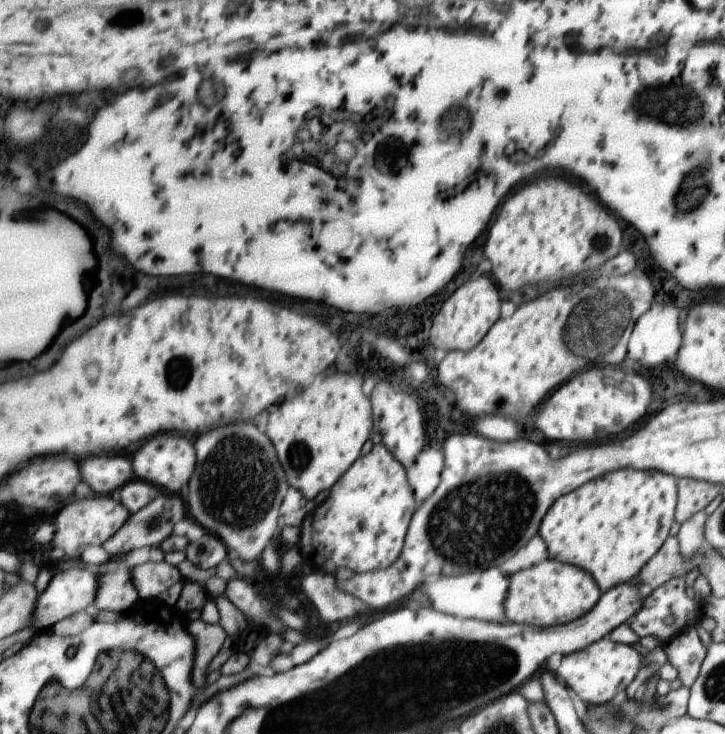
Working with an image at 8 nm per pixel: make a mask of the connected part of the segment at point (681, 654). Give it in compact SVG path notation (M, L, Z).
M691 638L663 646L667 660L677 672L681 687L689 688L695 680L705 656L705 647L698 640Z

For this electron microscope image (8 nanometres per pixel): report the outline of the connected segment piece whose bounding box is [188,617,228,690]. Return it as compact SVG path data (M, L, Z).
M200 617L188 622L188 630L193 630L200 643L200 648L197 649L197 670L193 670L193 683L197 682L196 690L201 690L207 684L209 662L221 652L228 634L219 622L207 624Z

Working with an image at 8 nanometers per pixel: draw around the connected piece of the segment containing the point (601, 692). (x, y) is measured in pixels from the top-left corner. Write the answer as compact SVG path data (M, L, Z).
M604 636L584 649L564 654L553 674L559 676L564 685L571 688L586 704L604 704L610 702L617 692L624 692L639 664L641 658L631 645L613 642Z

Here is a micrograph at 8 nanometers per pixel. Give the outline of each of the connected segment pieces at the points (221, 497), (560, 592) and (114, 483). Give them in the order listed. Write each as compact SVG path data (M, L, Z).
M243 422L243 424L229 424L229 426L223 426L223 428L211 430L209 434L203 434L203 436L197 440L195 446L197 446L198 456L197 468L196 472L193 473L192 480L189 482L189 487L187 489L191 490L191 498L189 498L189 502L187 502L189 504L191 518L194 522L201 525L204 530L219 537L228 548L237 550L237 554L241 554L243 560L261 558L263 550L267 548L267 543L271 540L273 540L274 543L277 542L272 538L275 536L277 528L279 528L279 508L281 508L281 504L283 504L285 494L289 494L289 484L287 484L287 488L285 488L285 482L287 482L287 478L285 478L285 469L281 464L280 458L277 456L277 452L275 452L275 446L273 446L271 438L269 438L265 432L261 432L261 426L257 426L257 422Z
M547 559L531 568L508 576L507 596L503 600L503 616L509 623L526 623L537 627L557 626L583 617L596 605L602 593L592 575L556 559Z
M95 456L81 464L83 482L89 486L92 495L111 495L127 482L135 479L133 464L121 456Z

